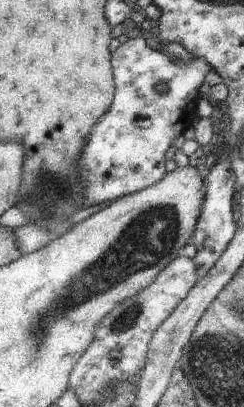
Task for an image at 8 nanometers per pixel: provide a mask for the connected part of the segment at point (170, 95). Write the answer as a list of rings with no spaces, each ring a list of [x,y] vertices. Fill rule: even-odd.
[[[144,33],[112,52],[112,67],[116,86],[113,104],[91,130],[77,162],[85,196],[83,208],[141,192],[165,178],[165,154],[177,136],[195,126],[199,88],[212,69],[205,58],[195,57],[189,64],[173,60],[153,49]],[[159,84],[167,86],[165,94],[157,92]]]

